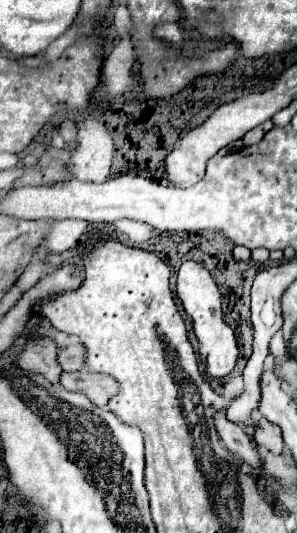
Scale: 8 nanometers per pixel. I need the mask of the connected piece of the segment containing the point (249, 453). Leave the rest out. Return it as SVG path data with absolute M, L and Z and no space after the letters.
M217 410L213 420L215 420L217 434L223 440L225 448L231 454L235 454L239 460L249 462L253 468L259 468L259 456L253 448L253 442L249 438L249 434L247 434L247 428L243 428L241 424L229 422L227 416L225 416L225 410Z

